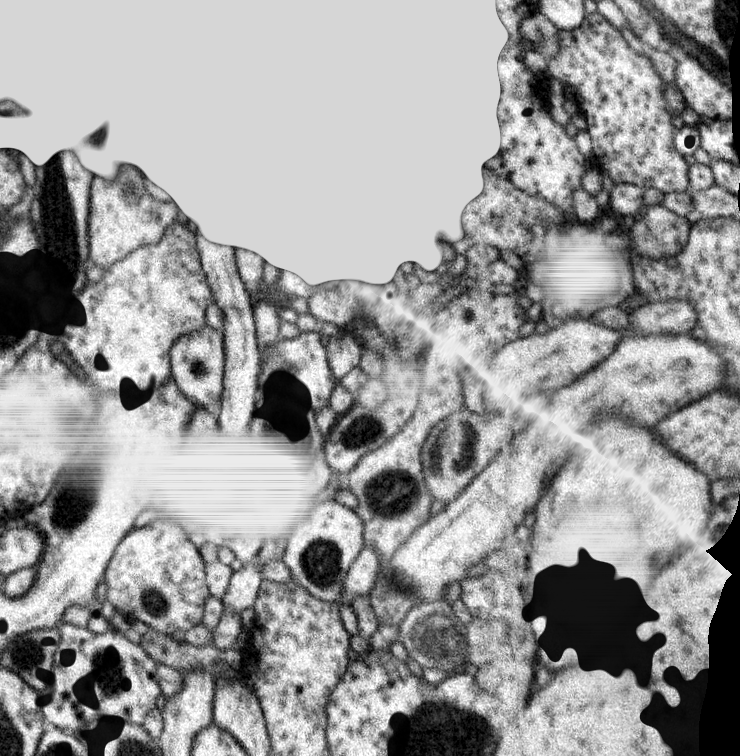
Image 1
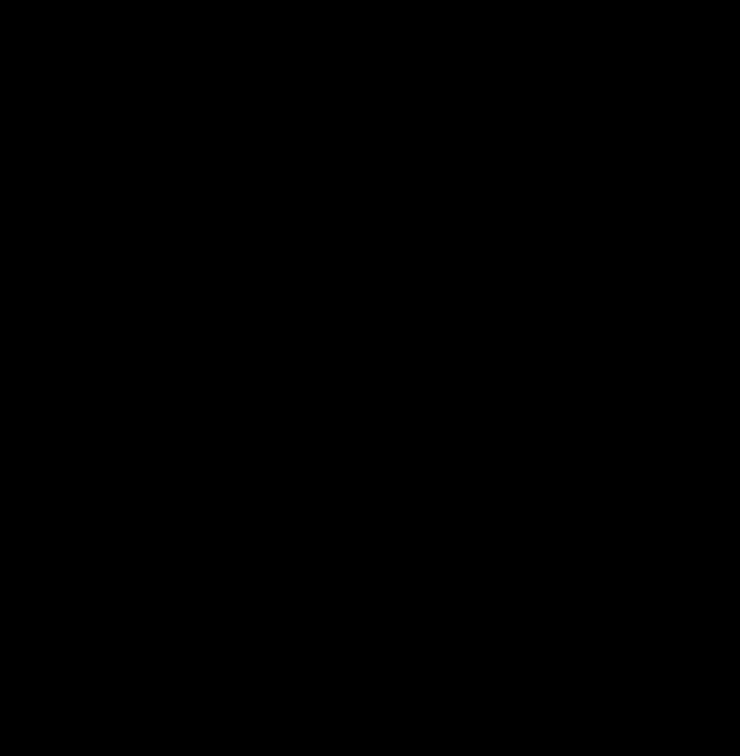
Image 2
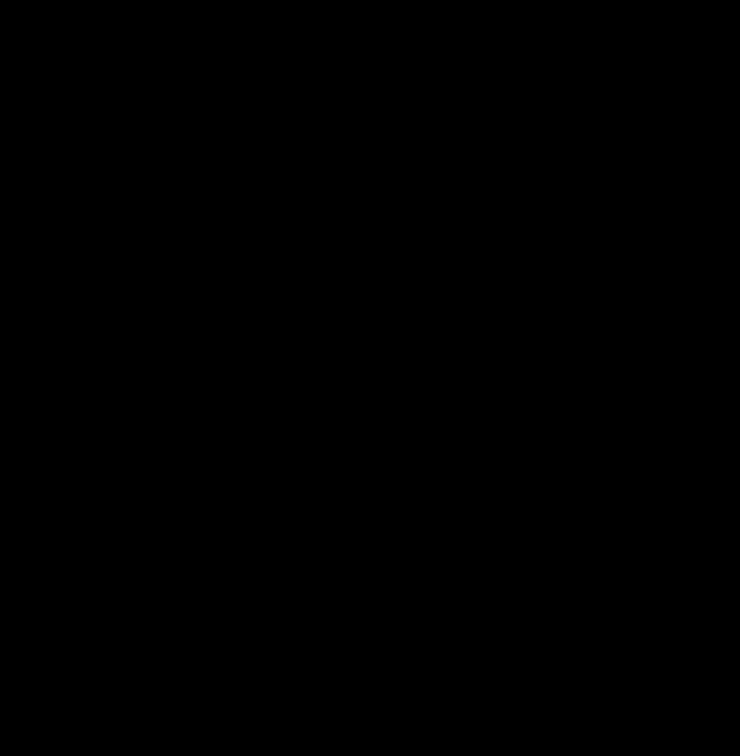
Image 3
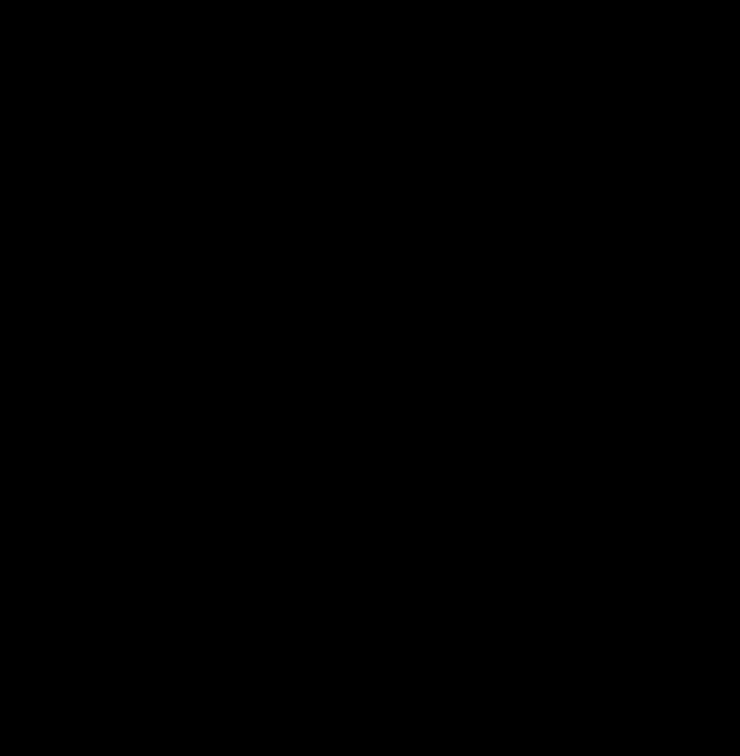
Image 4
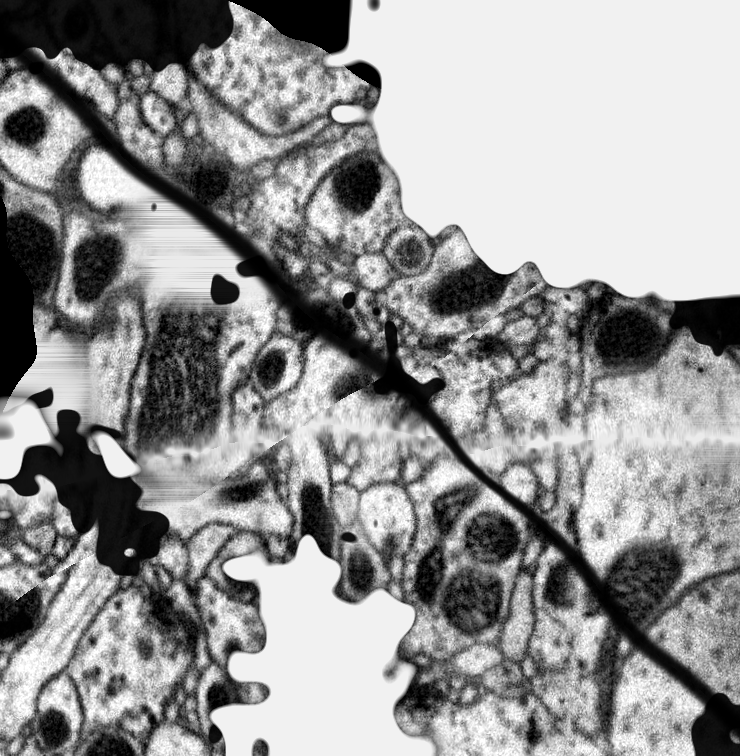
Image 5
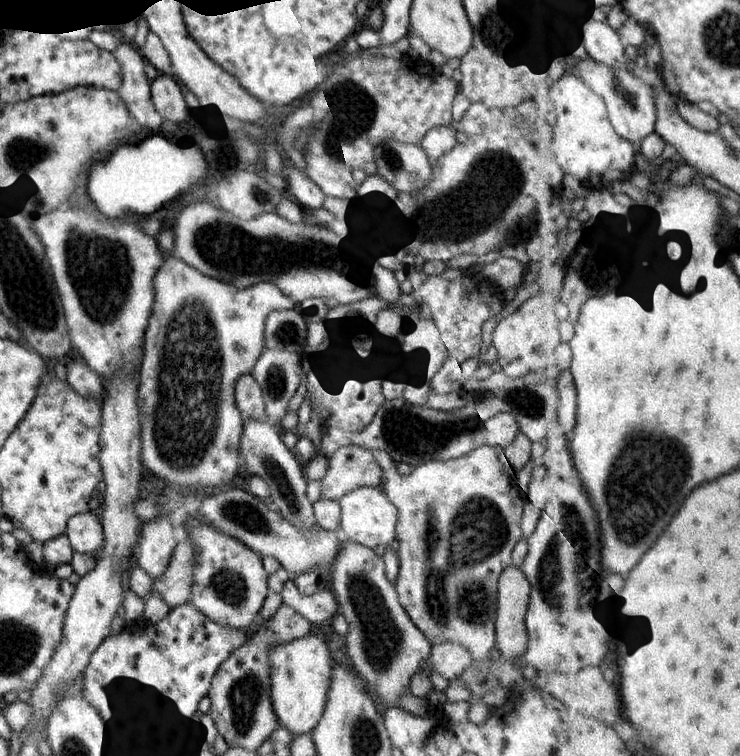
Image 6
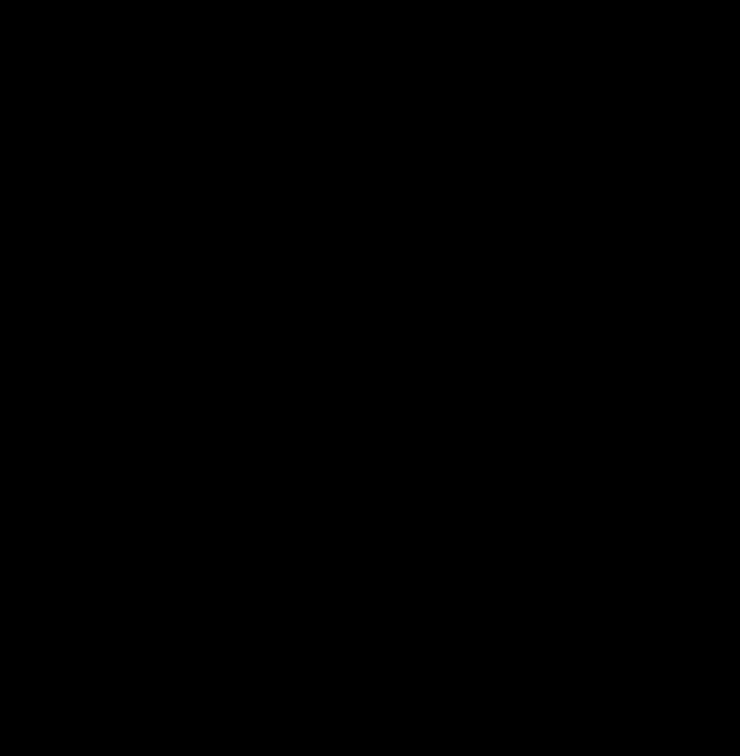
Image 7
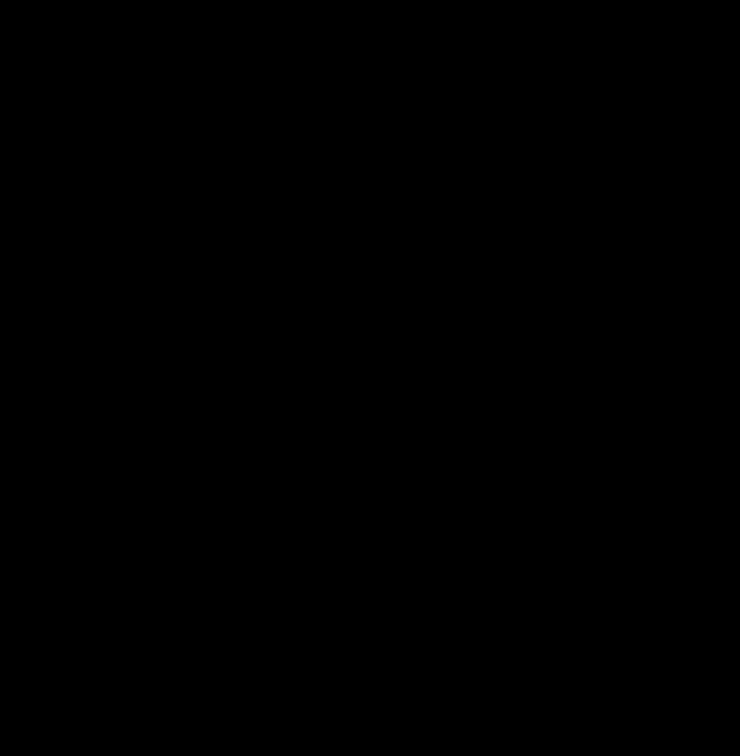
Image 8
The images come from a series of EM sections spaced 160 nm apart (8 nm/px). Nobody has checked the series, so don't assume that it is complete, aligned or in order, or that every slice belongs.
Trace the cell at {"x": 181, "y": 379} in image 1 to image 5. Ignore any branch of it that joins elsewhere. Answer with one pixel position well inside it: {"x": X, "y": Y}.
{"x": 278, "y": 368}

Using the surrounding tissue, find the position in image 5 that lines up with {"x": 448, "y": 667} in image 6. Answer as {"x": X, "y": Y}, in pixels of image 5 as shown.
{"x": 446, "y": 672}

